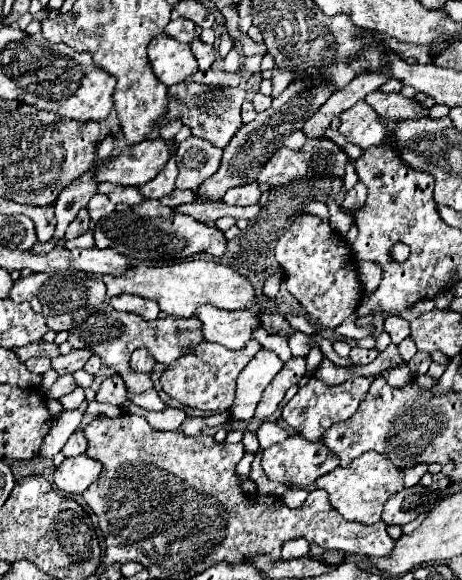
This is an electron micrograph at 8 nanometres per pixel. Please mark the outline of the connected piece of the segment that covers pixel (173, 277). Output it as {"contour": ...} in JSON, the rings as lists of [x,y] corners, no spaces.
{"contour":[[[185,261],[177,265],[162,267],[131,267],[125,275],[89,275],[107,285],[107,297],[117,297],[123,293],[139,295],[145,299],[155,299],[163,313],[173,317],[193,317],[197,307],[213,305],[217,309],[249,309],[257,297],[251,283],[239,275],[235,269],[225,267],[215,261]]]}

